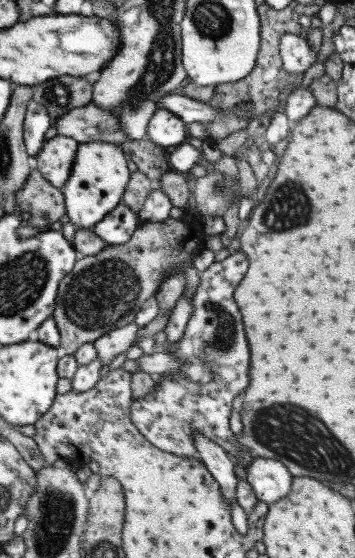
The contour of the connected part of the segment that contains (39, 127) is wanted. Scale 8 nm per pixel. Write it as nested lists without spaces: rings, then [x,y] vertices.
[[[31,99],[25,113],[23,142],[28,155],[35,157],[44,145],[46,131],[50,129],[50,119],[46,106]]]

